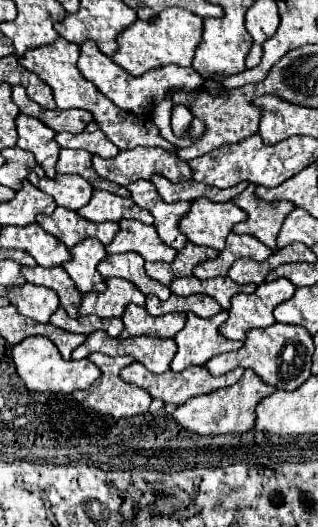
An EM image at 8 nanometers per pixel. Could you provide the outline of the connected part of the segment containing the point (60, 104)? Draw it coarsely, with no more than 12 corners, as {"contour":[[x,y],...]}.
{"contour":[[63,38],[19,62],[51,86],[57,108],[89,110],[119,150],[175,146],[149,116],[111,104],[77,72]]}

